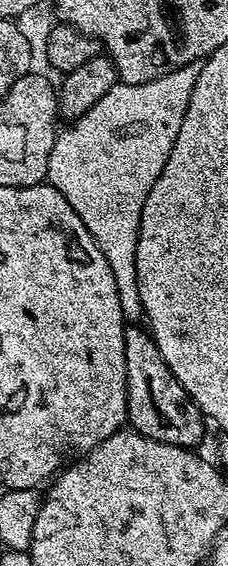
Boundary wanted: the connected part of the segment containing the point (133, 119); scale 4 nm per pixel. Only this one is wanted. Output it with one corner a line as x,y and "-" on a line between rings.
189,63
164,77
156,77
147,83
132,85
119,83
88,113
69,124
67,131
59,130
54,136
52,153
48,157
48,173
46,179
50,186
56,188
76,209
80,221
84,221
84,229
92,233
100,253
104,253
104,261
108,261
108,269
112,269
112,277
116,277
116,293
120,293
120,313
127,324
134,325
143,318
140,301
140,285
136,281
136,241
140,233
140,221
144,213
144,201
148,201
148,193
152,193
152,185
156,185
156,177
164,173
164,165
168,165
168,156
172,154
172,145
176,145
176,133
180,133
180,124
184,122
184,113
188,113
188,97
192,97
192,89
196,85
196,77
200,77
202,63

